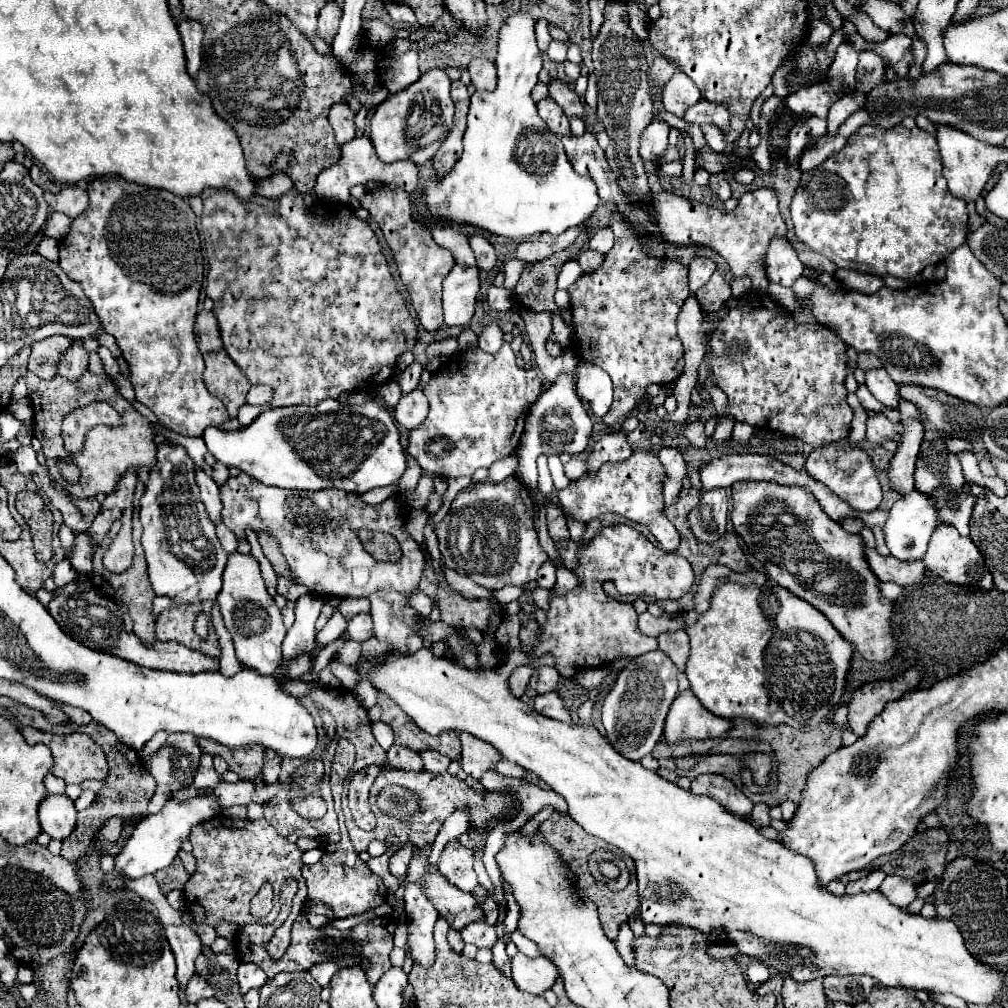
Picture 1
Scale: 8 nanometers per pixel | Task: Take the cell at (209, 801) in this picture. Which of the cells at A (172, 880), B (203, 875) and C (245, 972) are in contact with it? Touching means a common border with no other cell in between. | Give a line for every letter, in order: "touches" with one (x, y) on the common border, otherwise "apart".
A: touches (168, 866)
B: touches (202, 823)
C: apart

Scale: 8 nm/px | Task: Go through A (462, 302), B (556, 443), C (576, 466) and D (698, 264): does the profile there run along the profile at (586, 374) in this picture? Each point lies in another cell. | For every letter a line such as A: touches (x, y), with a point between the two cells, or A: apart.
A: apart
B: touches (581, 398)
C: apart
D: apart

